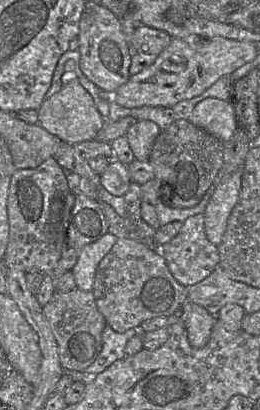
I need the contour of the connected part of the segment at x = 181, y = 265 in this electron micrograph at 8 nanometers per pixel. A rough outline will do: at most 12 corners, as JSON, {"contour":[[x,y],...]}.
{"contour":[[203,214],[187,218],[159,247],[175,280],[186,288],[220,262],[206,237]]}

